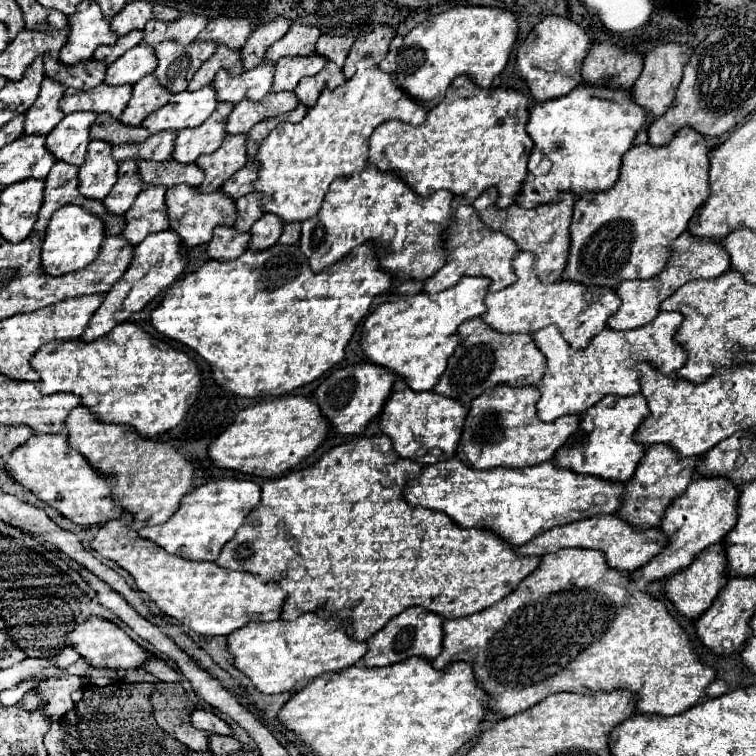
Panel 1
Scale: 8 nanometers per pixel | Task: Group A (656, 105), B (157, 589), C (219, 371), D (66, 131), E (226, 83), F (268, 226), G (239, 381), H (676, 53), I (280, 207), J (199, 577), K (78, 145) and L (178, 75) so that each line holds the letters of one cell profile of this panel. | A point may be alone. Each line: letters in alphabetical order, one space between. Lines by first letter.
A H
B J
C G
D K
E
F
I
L

